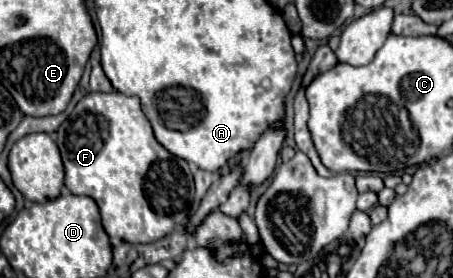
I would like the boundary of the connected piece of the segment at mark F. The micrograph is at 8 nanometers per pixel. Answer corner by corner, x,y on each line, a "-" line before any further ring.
89,93
85,95
57,129
57,147
65,165
65,187
73,195
87,195
95,199
101,211
101,223
109,237
121,237
127,243
153,243
169,235
177,225
187,221
189,207
195,197
193,173
187,161
175,157
157,143
147,117
141,111
139,99
111,93

